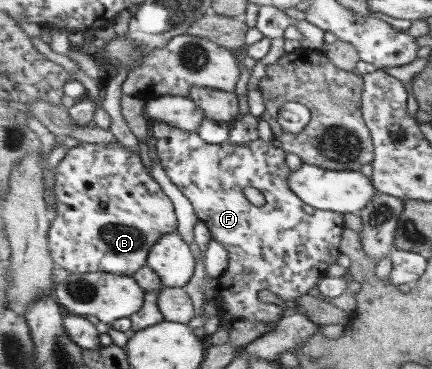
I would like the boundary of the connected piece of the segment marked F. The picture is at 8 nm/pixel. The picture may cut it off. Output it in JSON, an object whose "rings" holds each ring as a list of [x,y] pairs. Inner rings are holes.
{"rings":[[[152,121],[151,134],[156,140],[156,153],[168,176],[192,201],[199,220],[206,224],[212,239],[222,244],[228,252],[228,268],[220,276],[220,292],[224,301],[224,308],[219,310],[222,320],[279,322],[283,318],[284,306],[262,303],[262,290],[269,290],[282,301],[299,299],[316,291],[318,282],[327,276],[326,270],[340,258],[345,214],[314,208],[288,186],[291,166],[286,162],[288,153],[279,143],[258,139],[248,144],[234,144],[229,140],[222,144],[208,144],[197,131],[187,131],[159,121]],[[246,186],[262,192],[266,203],[254,206],[248,202],[244,196]]]}

